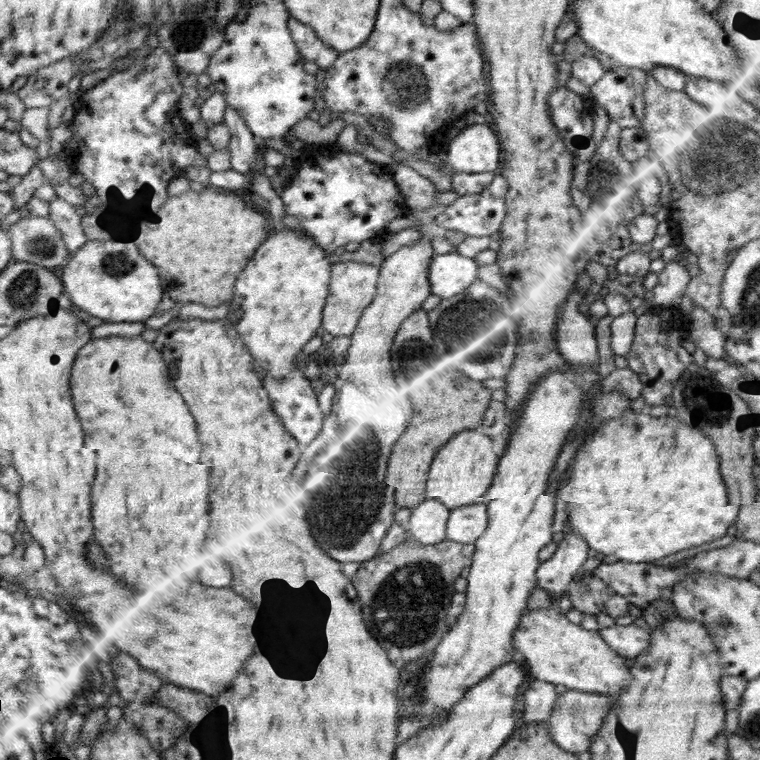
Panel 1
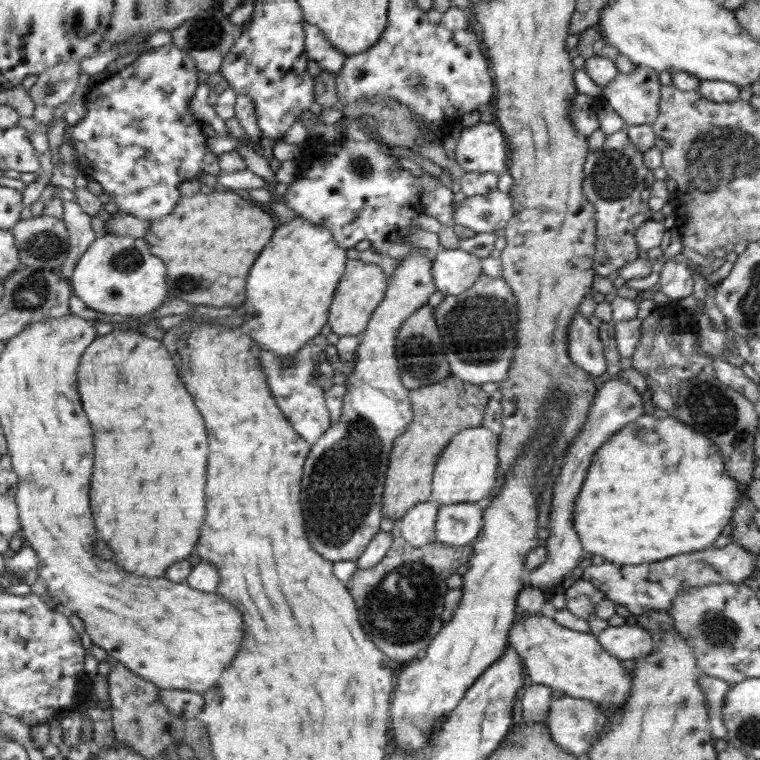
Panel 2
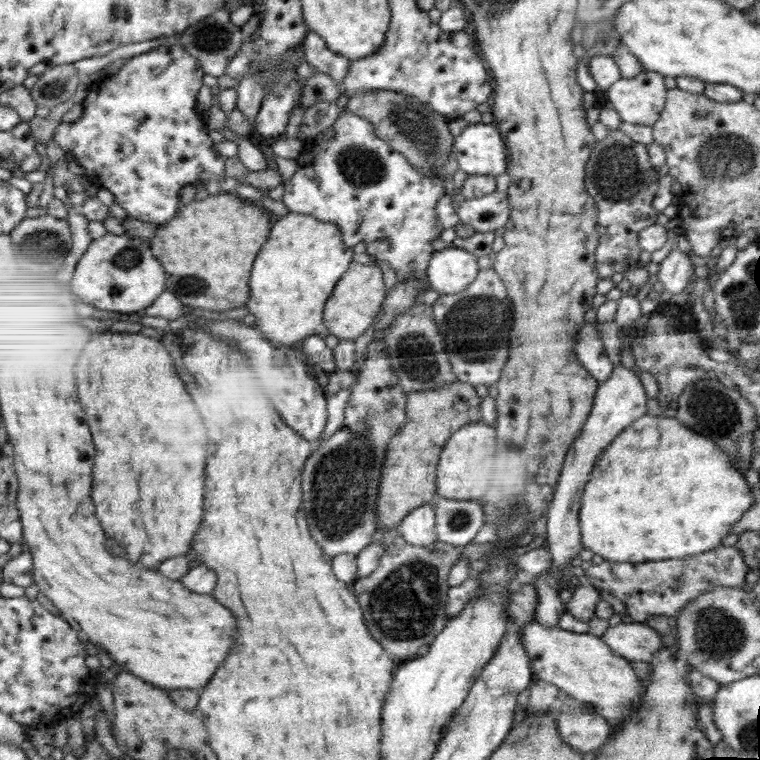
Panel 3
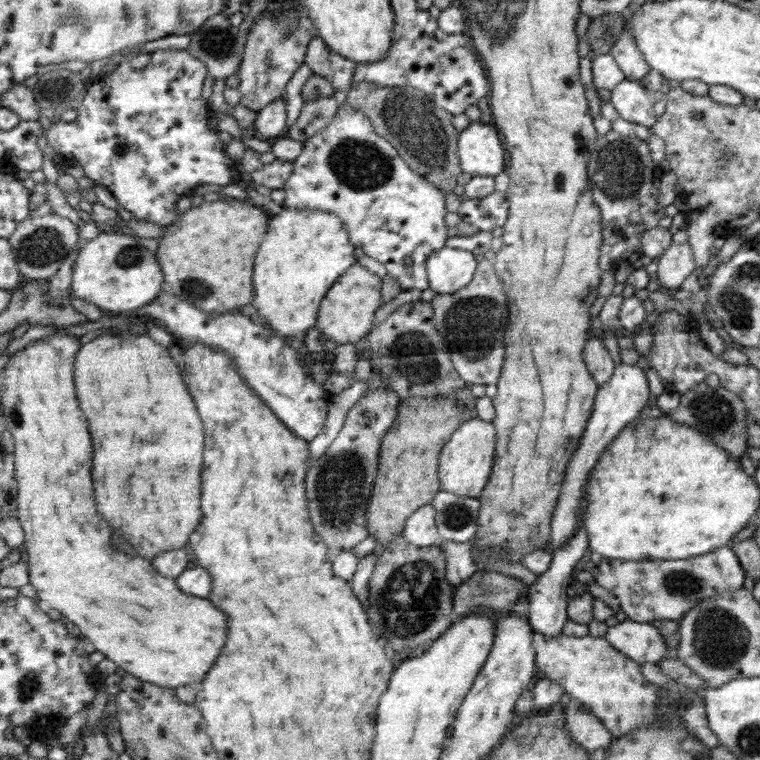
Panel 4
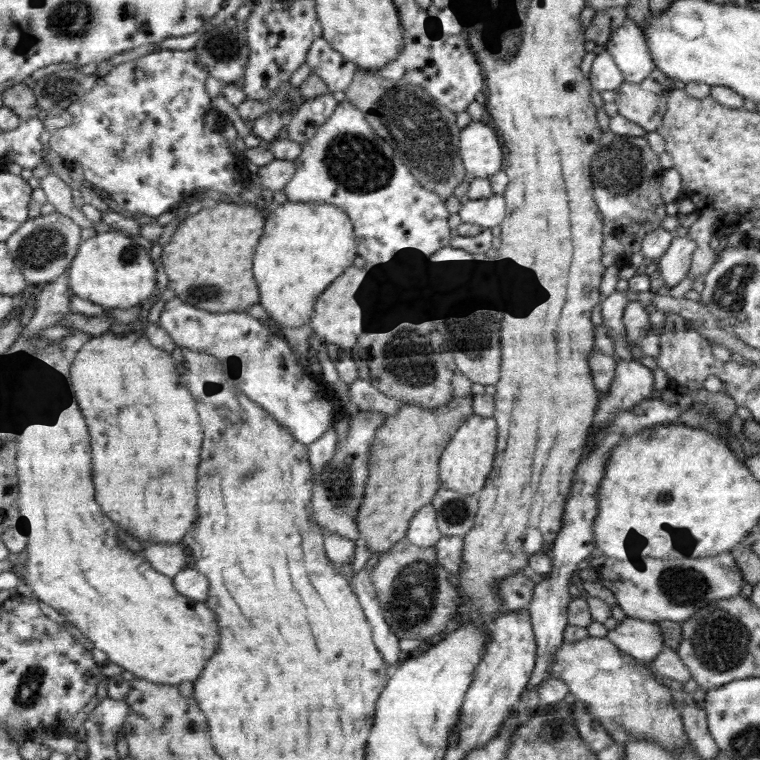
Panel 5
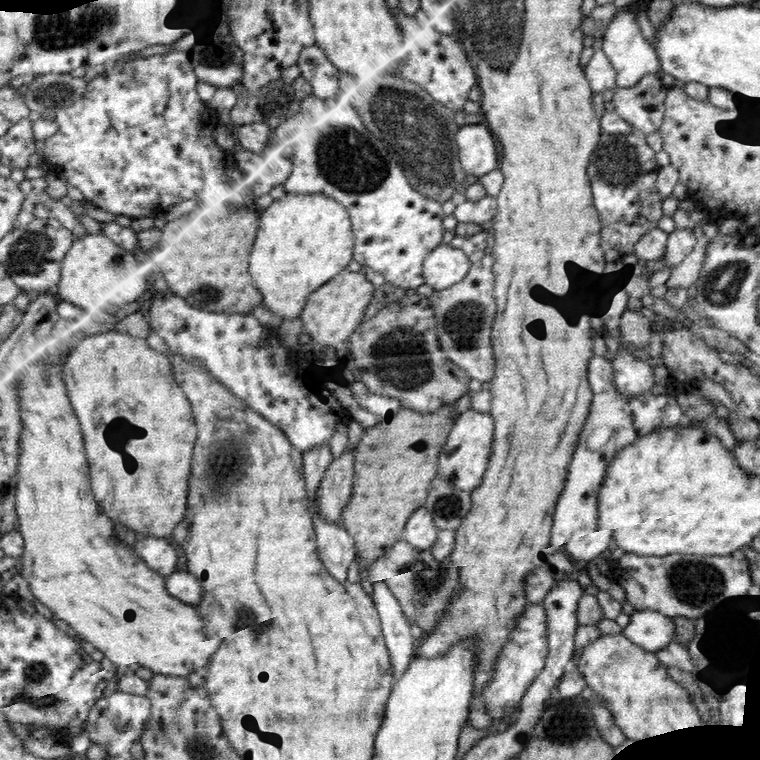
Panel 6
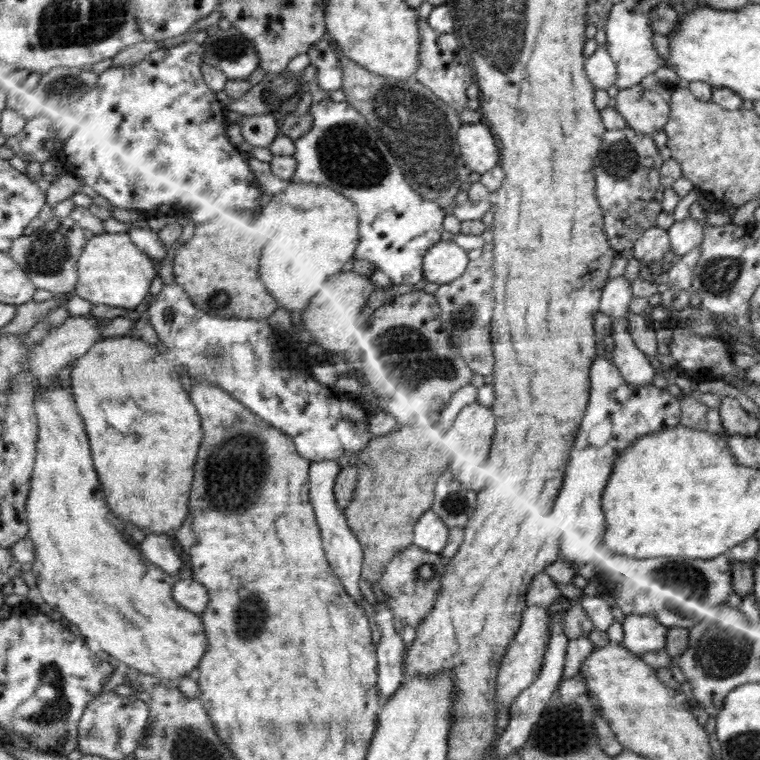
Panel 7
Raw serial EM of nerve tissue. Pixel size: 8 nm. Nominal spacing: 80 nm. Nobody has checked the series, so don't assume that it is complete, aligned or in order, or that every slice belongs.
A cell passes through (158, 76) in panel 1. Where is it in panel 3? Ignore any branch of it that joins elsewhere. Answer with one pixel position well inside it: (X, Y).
(140, 137)

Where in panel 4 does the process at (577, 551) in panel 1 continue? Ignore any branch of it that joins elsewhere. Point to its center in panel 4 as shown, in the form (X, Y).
(620, 402)

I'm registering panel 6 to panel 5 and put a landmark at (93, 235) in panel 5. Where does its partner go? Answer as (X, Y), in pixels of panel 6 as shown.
(82, 240)

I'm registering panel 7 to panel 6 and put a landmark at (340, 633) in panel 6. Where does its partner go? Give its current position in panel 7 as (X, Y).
(333, 641)

